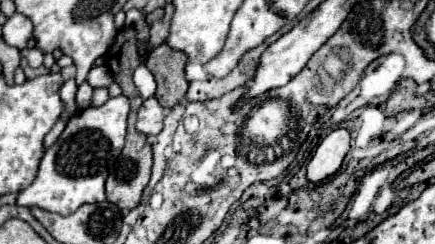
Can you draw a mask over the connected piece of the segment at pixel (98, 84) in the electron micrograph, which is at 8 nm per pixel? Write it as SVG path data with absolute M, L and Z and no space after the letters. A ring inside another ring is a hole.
M106 66L92 68L86 80L88 80L88 84L90 84L92 88L108 88L108 86L114 82L114 78L112 78L112 74L106 70Z

